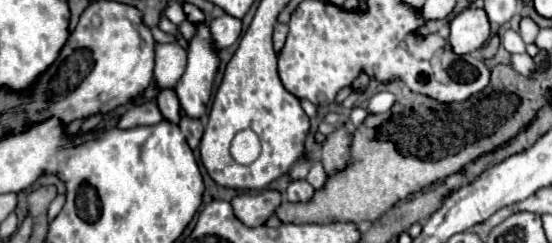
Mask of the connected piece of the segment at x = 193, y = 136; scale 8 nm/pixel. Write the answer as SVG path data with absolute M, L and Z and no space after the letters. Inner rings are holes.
M184 115L184 117L180 119L180 129L182 129L182 133L186 135L188 145L190 145L192 149L196 149L198 143L200 143L200 139L202 139L202 133L204 133L204 125L202 125L202 121Z

